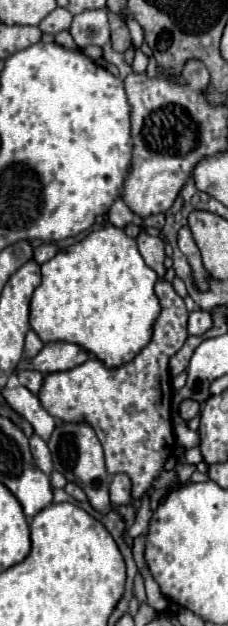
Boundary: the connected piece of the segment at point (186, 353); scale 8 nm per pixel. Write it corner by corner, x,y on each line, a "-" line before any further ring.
189,335
189,337
187,337
185,345
181,347
181,351
175,353
175,355
171,357
171,361
169,361
169,365
171,365
171,373
173,373
173,375
179,375
181,371
187,369
191,355
193,355
195,347
197,347
201,341
205,341
205,335
203,335
203,337
195,337
195,335

